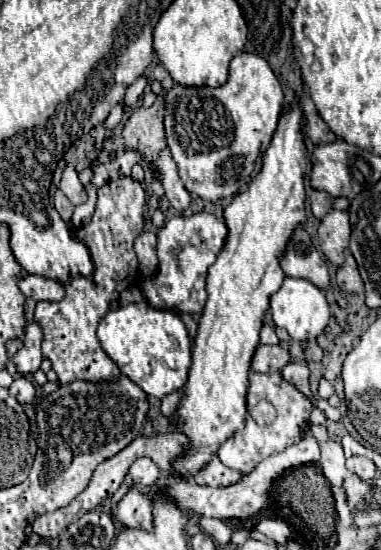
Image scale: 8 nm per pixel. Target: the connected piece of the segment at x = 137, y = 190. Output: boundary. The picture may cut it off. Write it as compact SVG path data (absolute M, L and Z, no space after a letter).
M121 178L121 180L113 180L107 182L105 186L101 186L97 190L97 206L95 206L95 214L93 218L77 232L77 238L85 242L85 246L89 248L91 254L91 262L93 262L93 272L89 276L75 276L71 278L71 282L65 288L65 298L61 302L37 302L35 308L35 322L41 324L43 328L43 358L47 358L55 370L55 374L59 376L59 384L71 384L75 380L89 380L89 382L97 382L97 380L107 380L113 382L121 376L119 368L115 366L115 362L103 352L95 330L99 320L107 314L109 310L109 302L113 298L119 296L119 290L125 288L129 284L129 272L137 272L137 256L133 252L133 240L143 232L144 228L144 210L146 208L147 198L143 186L133 180L133 178Z

